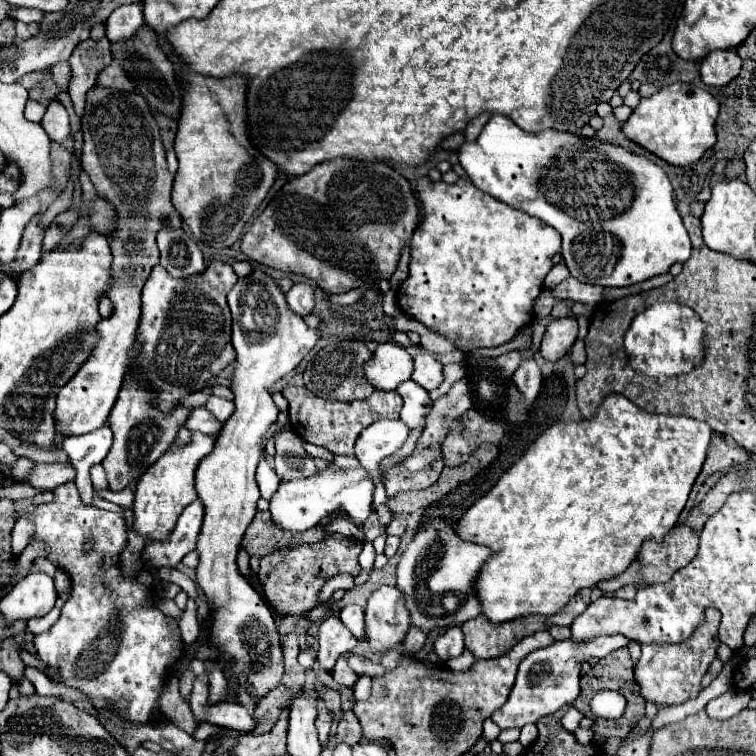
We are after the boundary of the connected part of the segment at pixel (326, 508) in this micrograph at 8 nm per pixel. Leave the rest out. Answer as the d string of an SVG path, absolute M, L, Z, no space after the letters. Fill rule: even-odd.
M330 462L328 468L320 470L318 474L314 474L310 478L282 482L278 492L270 500L270 514L272 514L272 520L280 528L302 532L302 530L316 526L326 516L330 516L338 510L344 510L354 522L358 522L358 528L362 528L362 524L366 522L366 518L370 516L370 510L372 510L374 488L376 488L376 484L370 476L370 470L366 470L364 466L344 470L344 468L338 468L334 462Z

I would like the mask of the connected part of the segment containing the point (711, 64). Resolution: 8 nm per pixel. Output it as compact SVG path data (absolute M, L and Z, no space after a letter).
M716 50L702 60L700 76L708 86L726 86L732 78L738 76L740 68L742 62L736 50Z

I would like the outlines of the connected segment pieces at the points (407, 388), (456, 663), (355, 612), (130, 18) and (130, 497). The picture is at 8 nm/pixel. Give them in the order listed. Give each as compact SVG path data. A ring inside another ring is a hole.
M414 380L402 382L402 384L396 388L396 392L398 392L398 394L402 396L402 400L404 400L404 408L402 408L402 412L400 412L400 420L406 422L406 424L410 426L410 430L418 428L418 426L420 426L420 420L422 420L422 416L424 416L424 408L426 408L426 404L430 402L428 392L426 392L422 386L418 386Z
M465 649L465 651L458 657L448 660L445 665L450 670L454 671L466 671L475 662L475 658L471 651Z
M350 604L340 612L340 620L342 624L358 638L364 640L366 638L366 630L364 630L364 610L358 604Z
M128 4L116 8L110 18L106 20L106 38L110 42L128 40L144 26L144 14L142 4Z
M109 489L102 490L99 495L107 501L115 503L119 506L130 507L134 502L134 492L130 489L125 489L119 492L113 492Z

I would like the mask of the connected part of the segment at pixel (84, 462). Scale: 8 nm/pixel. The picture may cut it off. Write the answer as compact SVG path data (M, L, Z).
M108 424L88 434L82 434L82 436L64 438L62 450L68 454L70 464L76 470L74 482L82 498L92 496L94 490L92 490L92 480L90 480L90 468L104 460L110 446L112 446L112 430Z

